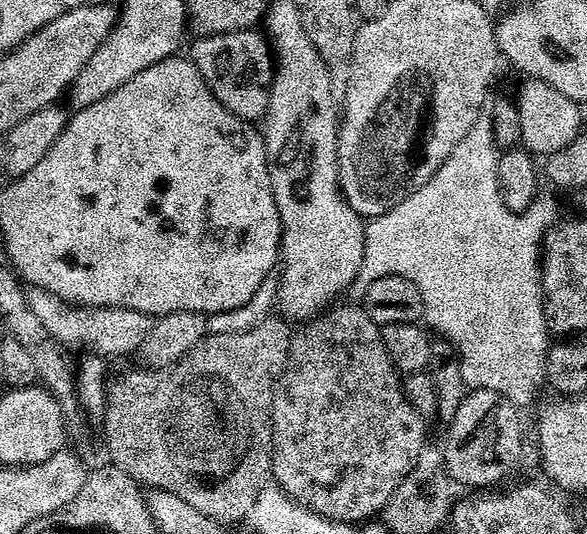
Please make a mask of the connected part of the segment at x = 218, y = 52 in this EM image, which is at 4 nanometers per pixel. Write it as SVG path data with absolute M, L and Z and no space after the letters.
M251 29L229 35L206 35L197 38L192 47L191 62L214 93L214 97L230 113L234 113L245 123L255 124L268 113L274 56L271 46L259 30Z

